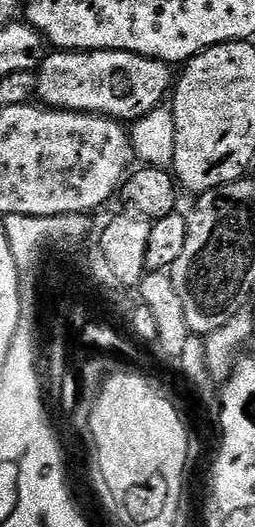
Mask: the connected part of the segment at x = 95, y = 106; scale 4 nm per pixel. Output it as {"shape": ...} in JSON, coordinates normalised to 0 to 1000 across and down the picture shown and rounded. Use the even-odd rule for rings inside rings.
{"shape":[[[365,93],[353,97],[216,97],[169,116],[145,135],[145,184],[180,205],[267,207],[290,214],[380,214],[392,222],[447,222],[471,233],[525,233],[659,190],[678,169],[675,125],[651,116],[604,116],[533,101],[471,93]]]}

